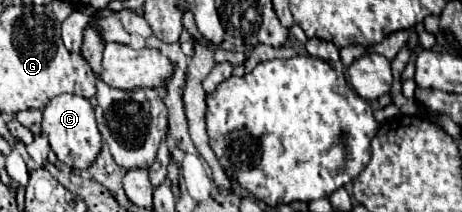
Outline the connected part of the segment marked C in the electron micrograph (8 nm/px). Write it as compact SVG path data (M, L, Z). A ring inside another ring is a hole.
M57 95L43 109L43 133L47 133L49 145L55 151L57 159L73 169L87 169L97 159L103 139L97 129L95 113L91 103L81 95Z

